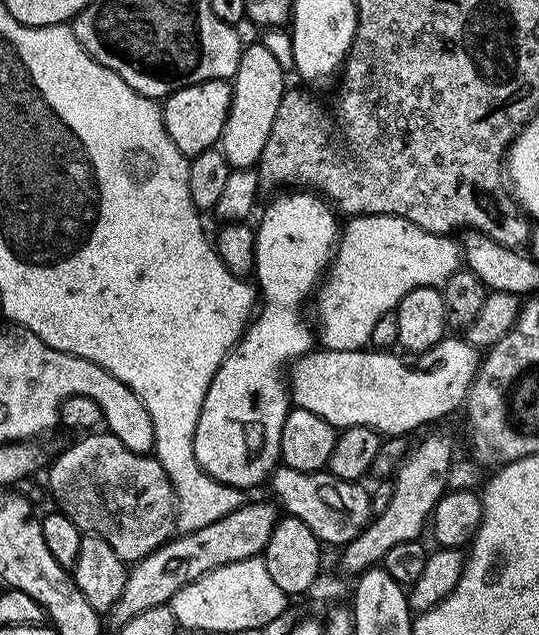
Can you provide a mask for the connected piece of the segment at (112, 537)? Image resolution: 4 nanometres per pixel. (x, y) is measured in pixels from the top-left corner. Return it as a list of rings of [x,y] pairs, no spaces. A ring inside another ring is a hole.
[[[84,434],[68,451],[61,452],[52,463],[50,460],[45,471],[47,487],[59,506],[56,508],[67,515],[84,535],[101,537],[101,541],[108,543],[124,563],[134,565],[176,534],[175,490],[169,481],[169,473],[165,473],[161,461],[154,454],[133,453],[133,449],[129,449],[129,445],[122,443],[116,435],[99,434]]]

